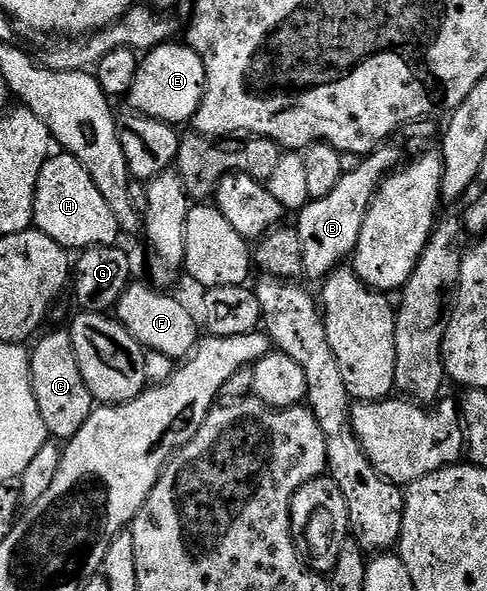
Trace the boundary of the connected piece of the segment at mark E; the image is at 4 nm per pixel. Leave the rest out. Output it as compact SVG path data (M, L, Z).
M166 43L156 45L154 49L148 50L140 58L137 70L135 71L135 83L131 83L127 94L128 108L142 113L148 117L154 117L157 121L166 121L168 125L181 127L181 124L192 122L195 114L199 111L201 100L205 94L205 68L203 59L187 43Z

